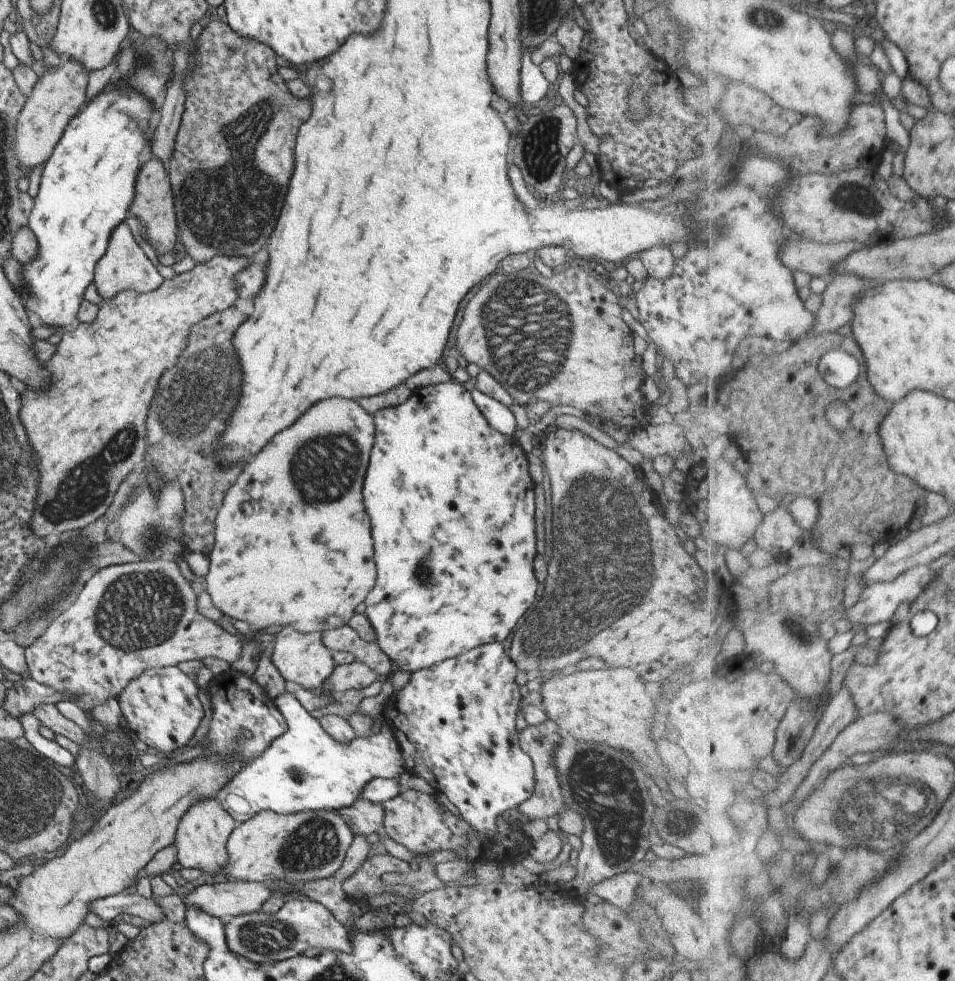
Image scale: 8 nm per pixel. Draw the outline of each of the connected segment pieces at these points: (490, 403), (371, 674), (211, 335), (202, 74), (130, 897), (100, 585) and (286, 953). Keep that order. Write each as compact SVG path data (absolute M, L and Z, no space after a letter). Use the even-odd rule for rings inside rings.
M477 387L471 391L471 395L478 410L482 412L482 416L486 418L492 428L504 436L513 436L517 430L517 424L514 414L508 406L504 406L502 402L498 402L496 398L488 396Z
M354 660L351 663L337 665L324 682L324 690L335 696L343 695L347 690L368 688L377 679L380 679L380 676L374 670L363 662Z
M235 307L212 314L190 328L190 338L186 348L178 354L174 368L162 372L162 380L158 382L150 412L148 412L147 452L155 467L164 462L164 428L168 432L168 446L176 458L170 456L172 464L178 466L178 458L182 462L180 476L186 478L190 486L198 490L198 498L206 510L200 514L206 520L215 520L222 506L226 492L236 484L245 462L238 462L220 470L214 460L214 446L220 438L220 432L226 430L226 422L232 416L242 386L242 368L238 362L238 354L232 346L232 336L236 328L246 320L244 312ZM224 350L224 360L222 360Z
M208 19L203 23L204 28L197 37L196 50L194 50L194 70L190 76L184 78L184 92L186 92L186 102L184 112L174 140L174 150L172 150L172 158L168 162L167 172L170 180L174 208L176 212L176 220L178 224L178 233L185 252L197 262L204 263L214 258L214 256L246 256L252 258L256 252L262 250L264 246L268 246L268 238L278 222L280 216L280 208L284 204L286 198L286 188L288 188L288 180L292 176L294 170L294 142L296 142L296 134L302 122L306 122L310 118L310 100L300 100L295 97L286 86L286 81L278 74L276 65L276 53L270 46L260 44L258 40L250 40L250 38L242 38L238 36L226 21L210 21Z
M133 888L106 898L94 900L90 904L88 912L96 914L104 922L117 921L121 917L131 915L138 915L151 923L166 920L160 904L153 899L153 896L146 896Z
M165 557L156 559L153 561L138 561L124 563L120 565L109 565L98 570L94 573L94 576L90 577L90 580L87 580L86 586L82 588L82 592L79 592L76 597L76 602L71 604L50 626L48 630L38 638L34 640L28 648L25 650L25 660L28 666L29 676L32 677L32 680L48 686L48 688L53 688L56 692L62 692L64 694L65 700L70 700L74 702L81 710L89 715L92 710L98 706L105 705L107 700L110 698L117 699L120 696L120 693L128 684L130 680L138 678L144 670L148 668L170 668L176 667L181 662L186 662L188 660L203 660L204 658L211 657L219 658L220 660L226 660L228 664L236 662L244 650L244 642L242 638L238 638L236 634L230 634L218 624L211 619L204 617L198 612L197 609L197 596L192 589L191 582L186 579L178 564L174 558Z
M299 894L287 897L284 906L268 916L262 911L239 914L225 923L225 942L228 948L252 962L276 962L302 955L308 948L334 952L352 952L348 927L341 924L325 906Z

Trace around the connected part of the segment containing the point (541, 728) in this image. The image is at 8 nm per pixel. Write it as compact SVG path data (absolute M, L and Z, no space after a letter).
M547 718L544 724L538 724L538 726L526 726L522 732L519 733L519 745L520 748L532 759L535 770L535 789L532 796L525 800L522 804L519 804L518 810L531 820L540 820L540 818L550 818L554 814L561 812L564 807L564 794L560 790L560 784L558 784L558 776L556 776L556 766L554 766L554 748L560 744L562 735L558 724L554 720Z

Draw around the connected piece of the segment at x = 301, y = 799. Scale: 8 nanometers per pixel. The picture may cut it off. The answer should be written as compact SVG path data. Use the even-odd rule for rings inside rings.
M290 692L273 701L286 720L287 731L260 756L248 761L215 796L238 824L262 810L287 815L348 808L375 778L396 780L404 774L404 758L390 727L382 727L379 734L355 736L344 744L322 728L318 713L308 712Z

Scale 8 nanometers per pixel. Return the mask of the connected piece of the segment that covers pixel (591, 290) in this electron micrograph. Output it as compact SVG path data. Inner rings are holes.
M570 264L570 268L563 267L557 270L552 277L542 276L533 265L515 273L504 273L499 270L486 279L486 284L480 286L478 292L472 296L472 300L466 304L464 320L462 320L460 328L456 330L454 351L455 353L460 352L469 363L477 364L480 368L486 370L512 396L515 402L522 406L532 406L536 402L546 402L546 398L548 398L548 402L554 404L554 406L558 406L558 404L560 406L574 406L593 418L597 416L610 418L614 424L627 431L632 430L632 428L642 428L648 424L647 416L644 416L640 410L634 412L634 408L630 408L630 406L634 406L634 404L638 406L638 402L644 398L643 394L638 394L638 392L640 392L640 386L644 384L646 376L644 370L642 370L642 364L640 364L642 362L641 356L636 355L636 352L632 350L633 332L622 317L623 310L619 300L620 297L609 288L606 288L600 280L586 275L583 266L572 266Z

